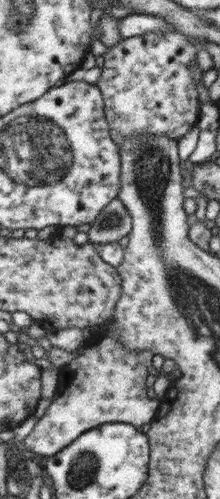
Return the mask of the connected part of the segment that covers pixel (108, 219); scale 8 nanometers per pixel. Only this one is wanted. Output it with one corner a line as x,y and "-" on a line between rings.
116,197
99,213
87,232
92,243
114,243
130,233
132,221
126,206

